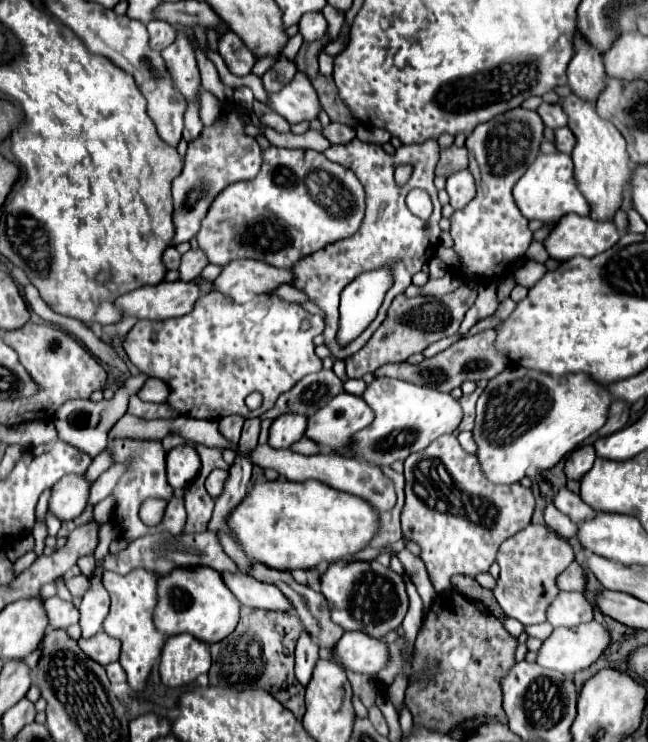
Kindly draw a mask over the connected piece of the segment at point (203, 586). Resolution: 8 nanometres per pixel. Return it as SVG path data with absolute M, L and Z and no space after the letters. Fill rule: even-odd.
M181 567L173 569L169 575L159 577L153 617L159 633L167 637L189 633L203 643L217 643L235 631L239 621L239 601L225 587L219 571L211 567Z

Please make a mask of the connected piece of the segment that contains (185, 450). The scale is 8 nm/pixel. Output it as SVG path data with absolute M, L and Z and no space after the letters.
M179 445L167 453L167 481L173 489L187 489L199 473L199 457L191 445Z

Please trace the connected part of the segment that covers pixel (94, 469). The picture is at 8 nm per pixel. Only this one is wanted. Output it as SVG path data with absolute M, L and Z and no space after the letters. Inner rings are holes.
M103 449L97 457L93 457L93 461L91 461L91 465L89 465L89 469L87 469L87 477L89 477L89 481L95 481L107 467L111 467L113 463L111 463L113 459L111 459L111 453L109 453L109 449Z

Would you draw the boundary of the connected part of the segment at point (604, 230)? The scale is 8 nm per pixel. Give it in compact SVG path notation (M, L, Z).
M565 215L543 241L547 253L555 261L567 261L575 255L595 257L619 239L613 221L593 221L591 217Z

